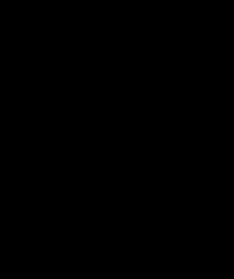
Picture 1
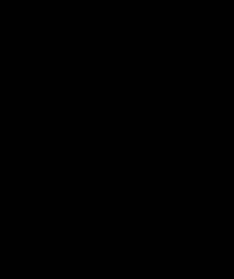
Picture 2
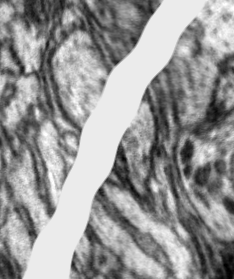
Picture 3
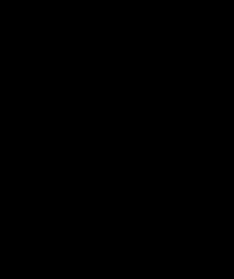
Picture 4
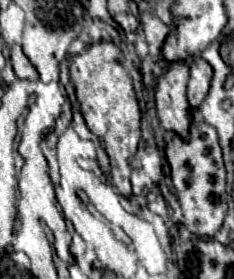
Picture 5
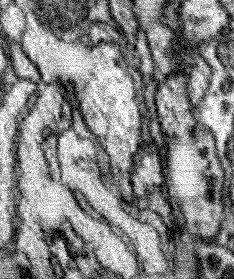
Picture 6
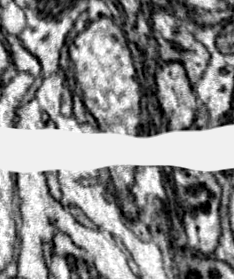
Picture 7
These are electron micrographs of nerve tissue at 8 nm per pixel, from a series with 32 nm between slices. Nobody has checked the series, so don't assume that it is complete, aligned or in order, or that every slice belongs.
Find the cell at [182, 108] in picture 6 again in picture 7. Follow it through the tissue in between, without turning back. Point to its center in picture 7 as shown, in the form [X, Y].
[174, 93]

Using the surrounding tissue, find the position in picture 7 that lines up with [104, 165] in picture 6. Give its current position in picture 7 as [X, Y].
[105, 178]

